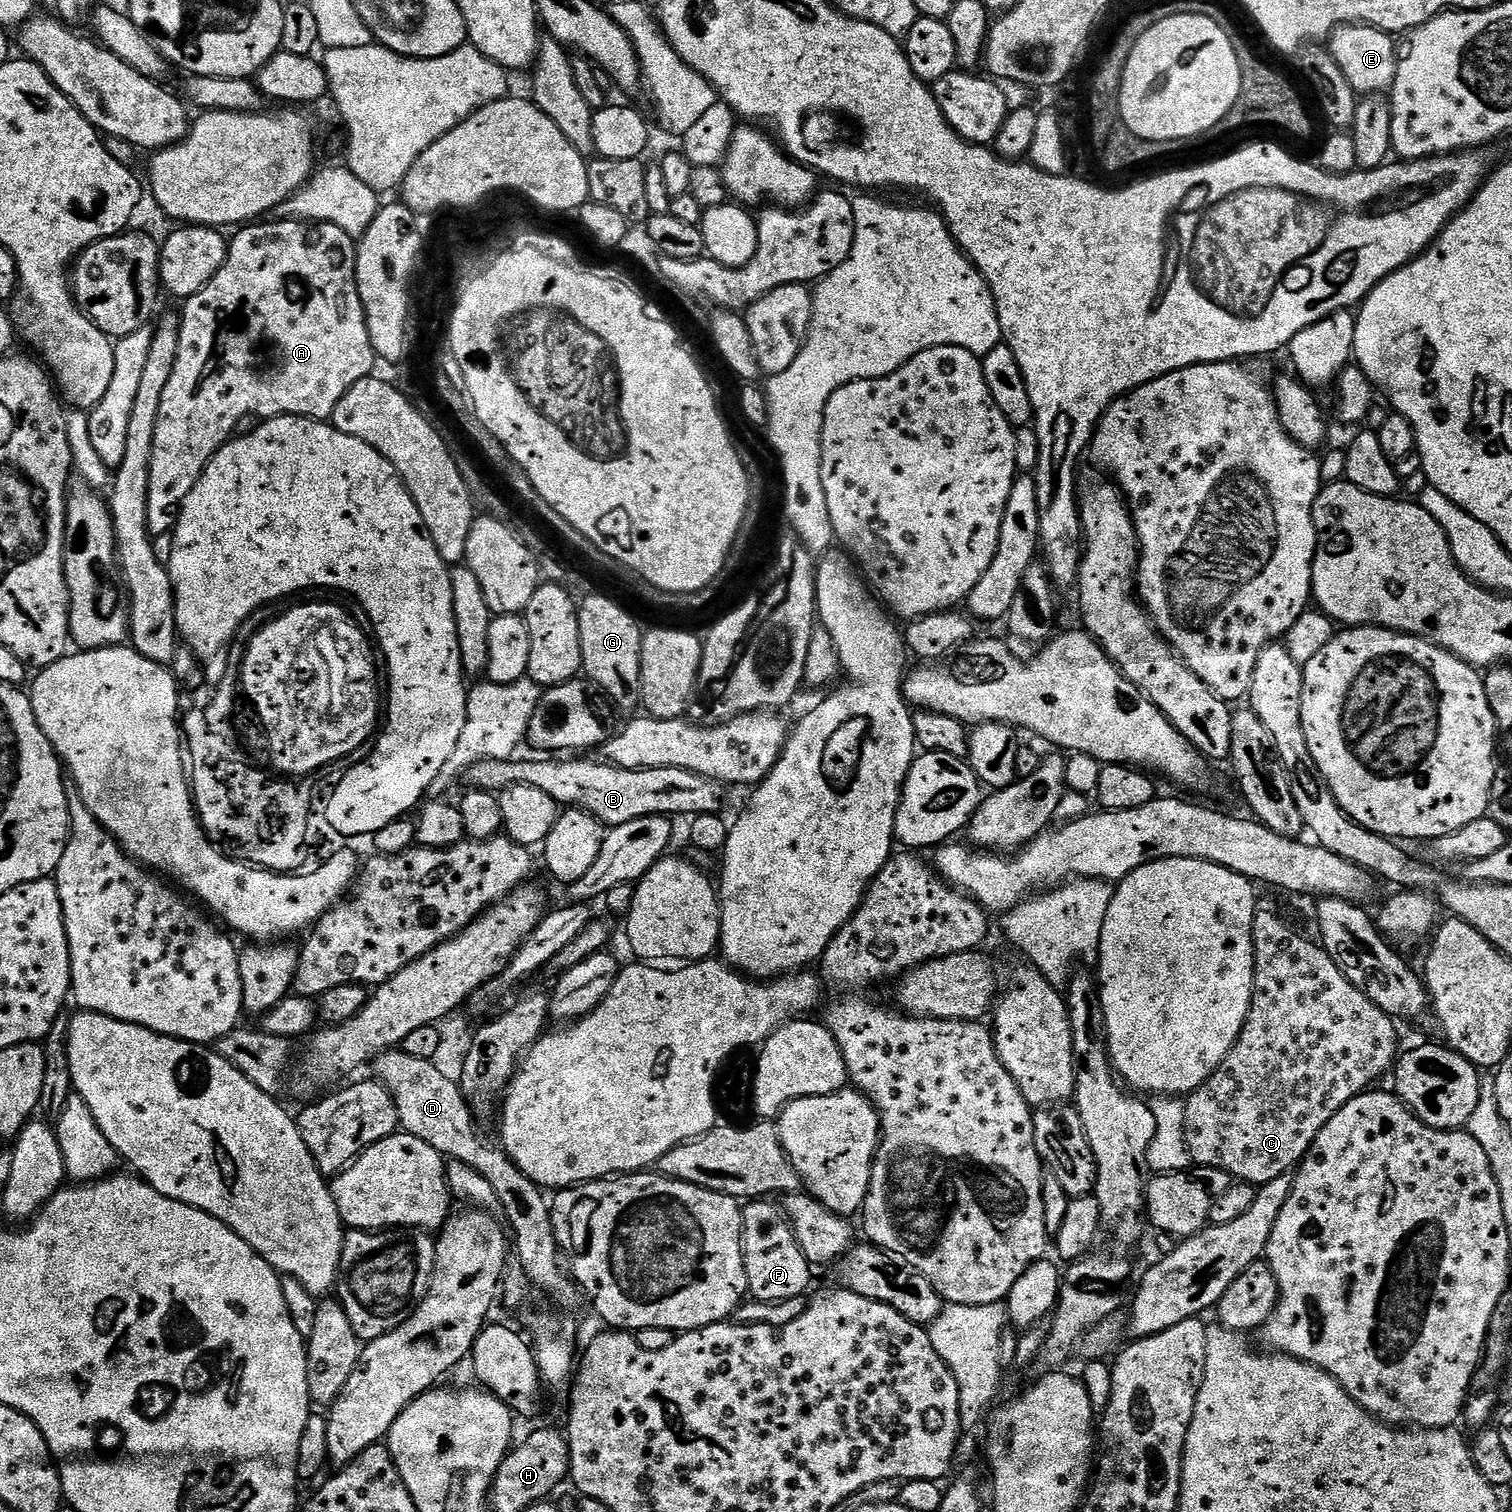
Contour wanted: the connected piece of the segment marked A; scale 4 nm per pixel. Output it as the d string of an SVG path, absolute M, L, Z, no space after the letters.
M275 218L269 224L266 222L252 222L247 226L241 227L240 232L235 237L231 237L228 246L228 257L222 266L222 270L218 270L218 274L214 274L212 281L204 287L198 294L194 294L189 300L183 301L182 315L180 316L180 341L178 342L178 356L174 362L174 372L170 374L170 382L166 382L166 390L162 390L162 406L158 406L158 422L154 426L154 446L150 454L150 494L148 495L148 505L146 506L146 522L148 523L148 531L153 537L172 532L176 527L176 517L180 515L180 507L186 498L186 494L190 494L190 490L194 490L194 486L198 482L198 478L202 474L202 470L210 462L212 455L224 444L227 444L235 423L246 414L256 414L261 418L271 418L273 416L308 416L312 420L327 421L332 415L334 406L339 402L345 394L350 391L353 384L357 384L359 380L369 379L373 375L372 367L378 364L378 357L376 351L372 348L370 342L370 334L366 326L366 318L364 317L364 307L360 301L360 295L356 289L356 246L357 241L352 239L350 234L346 234L345 230L339 229L334 224L327 223L313 223L307 220L291 219L291 218Z

